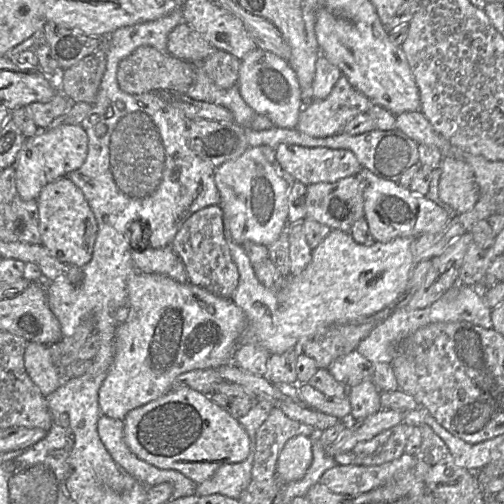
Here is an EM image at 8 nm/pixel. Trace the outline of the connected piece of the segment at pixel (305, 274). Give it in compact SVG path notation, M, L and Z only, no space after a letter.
M330 229L322 242L311 250L311 261L307 267L296 276L285 277L287 283L284 288L273 292L260 283L242 246L236 244L230 235L228 246L239 273L238 286L232 301L242 309L247 318L247 328L240 344L258 344L271 355L283 354L293 348L300 350L303 342L322 334L331 326L357 323L383 310L406 291L410 272L415 265L411 252L414 240L399 237L386 243L374 241L371 245L361 245L356 243L349 233Z

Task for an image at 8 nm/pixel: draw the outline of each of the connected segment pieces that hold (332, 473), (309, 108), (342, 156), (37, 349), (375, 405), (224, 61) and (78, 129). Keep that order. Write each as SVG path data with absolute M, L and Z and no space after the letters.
M406 453L377 466L336 465L322 475L319 483L337 494L359 495L384 484L397 473L413 469L414 465L415 457Z
M342 74L326 98L303 106L294 129L314 138L332 136L341 133L352 118L367 112L371 104Z
M279 144L275 156L285 172L306 186L334 183L356 175L362 168L356 156L344 149Z
M28 342L24 351L24 361L31 380L45 397L63 383L64 380L53 363L48 345Z
M371 380L350 387L347 396L351 405L349 420L361 420L381 409L380 390Z
M217 49L202 62L202 68L218 87L228 89L237 83L240 63L232 54Z
M60 125L54 128L39 129L39 131L27 137L20 149L16 162L13 164L16 174L16 187L20 197L25 200L33 200L38 198L42 188L61 177L66 176L82 166L88 151L88 136L81 125Z

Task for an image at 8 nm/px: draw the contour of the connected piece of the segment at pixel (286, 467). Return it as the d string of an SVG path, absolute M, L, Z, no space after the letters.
M297 435L289 439L279 453L276 475L281 484L303 478L312 462L311 439Z

